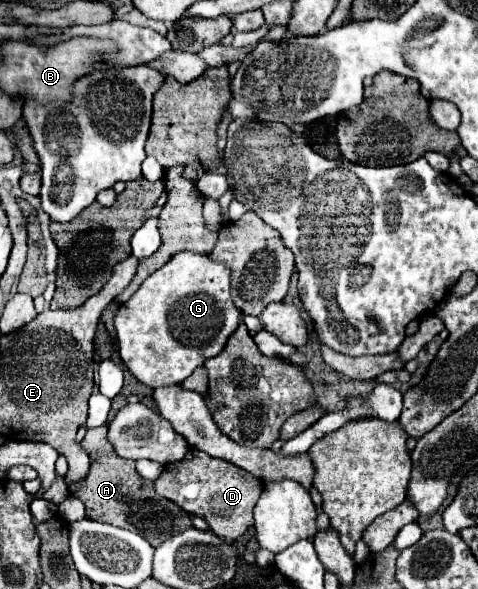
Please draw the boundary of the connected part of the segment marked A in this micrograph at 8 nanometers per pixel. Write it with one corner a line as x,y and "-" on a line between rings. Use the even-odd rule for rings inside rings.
100,426
100,428
90,428
82,440
82,448
86,450
86,454
90,456
90,470
86,474
84,480
80,482
72,482
68,486
70,494
80,498
86,506
86,518
98,520
98,522
106,522
118,528
128,528
128,530
136,530
142,532
144,538
156,548
158,544
162,544
166,538
170,538
174,532
182,532
186,528
192,526
190,514
184,512
182,508
178,508
174,502
160,498
154,490
154,484
150,480
144,480
138,476
136,468
134,468
134,460
124,460
120,458
112,444
106,438
108,428
-
164,524
170,524
168,530
164,528

